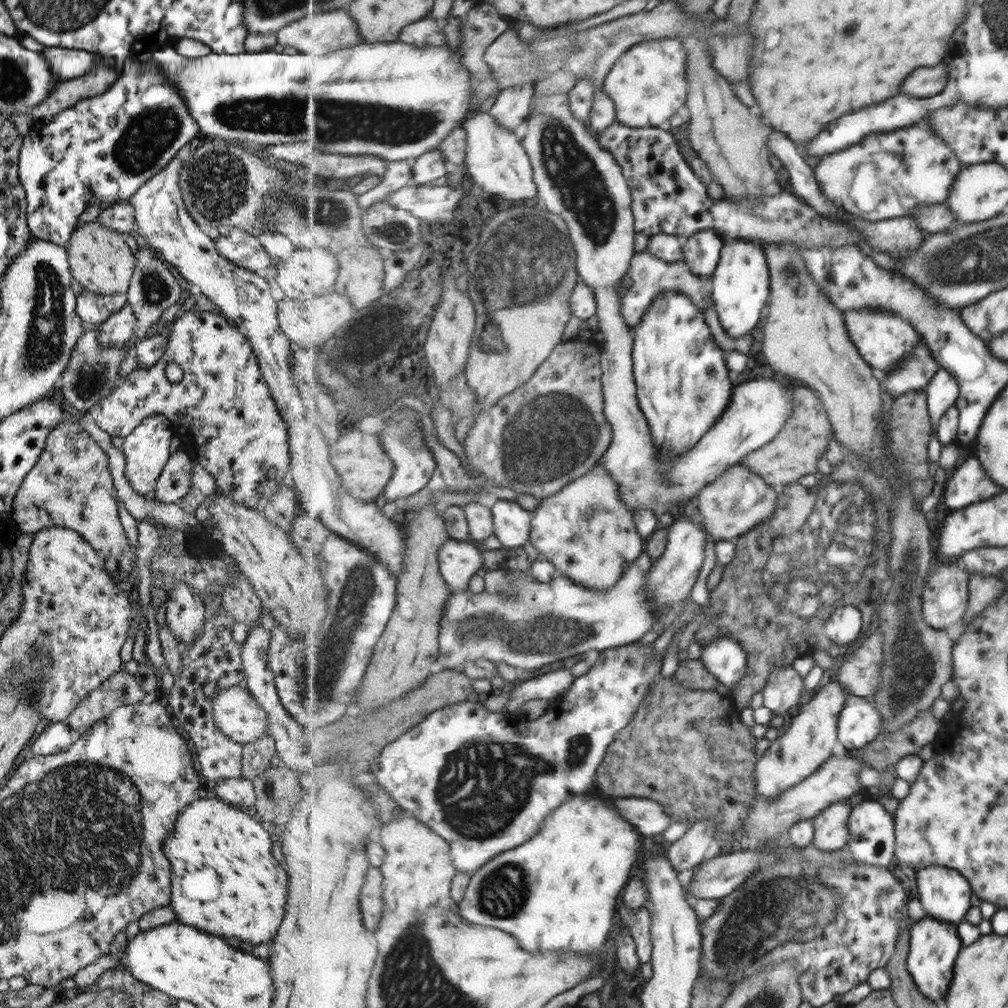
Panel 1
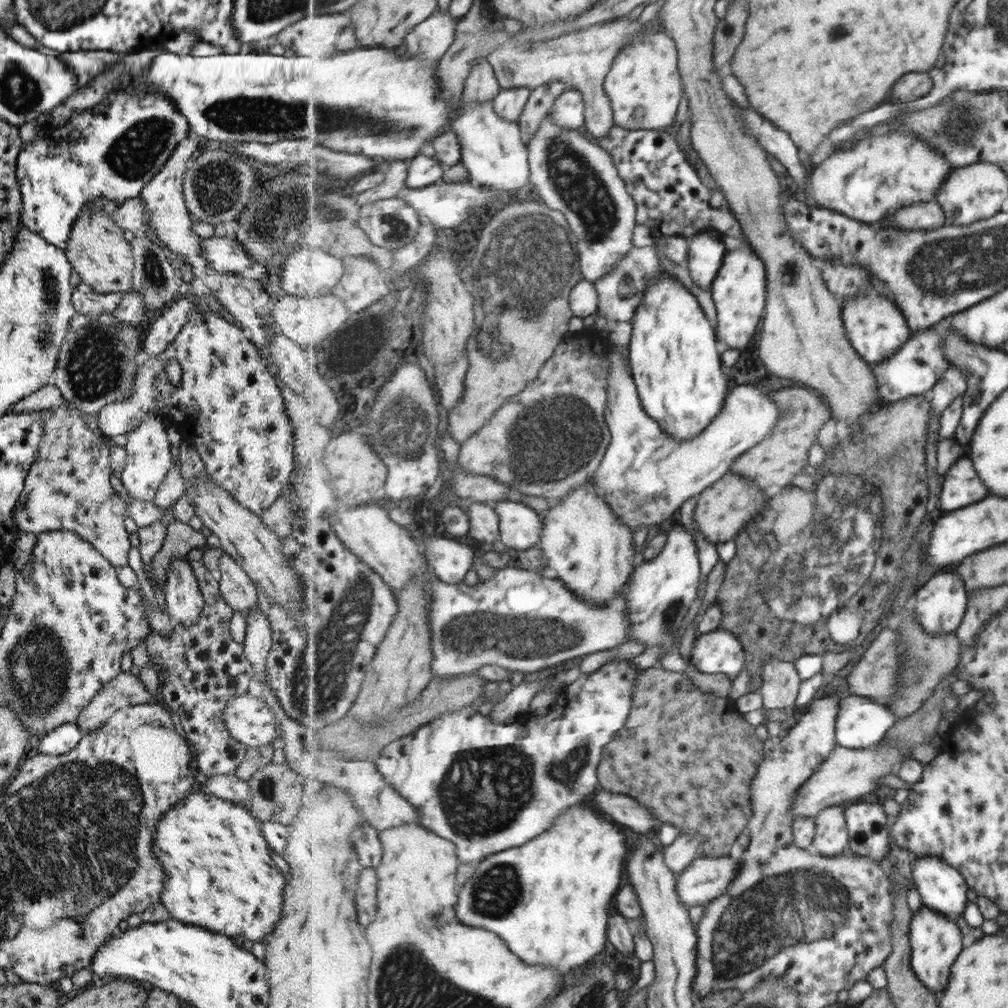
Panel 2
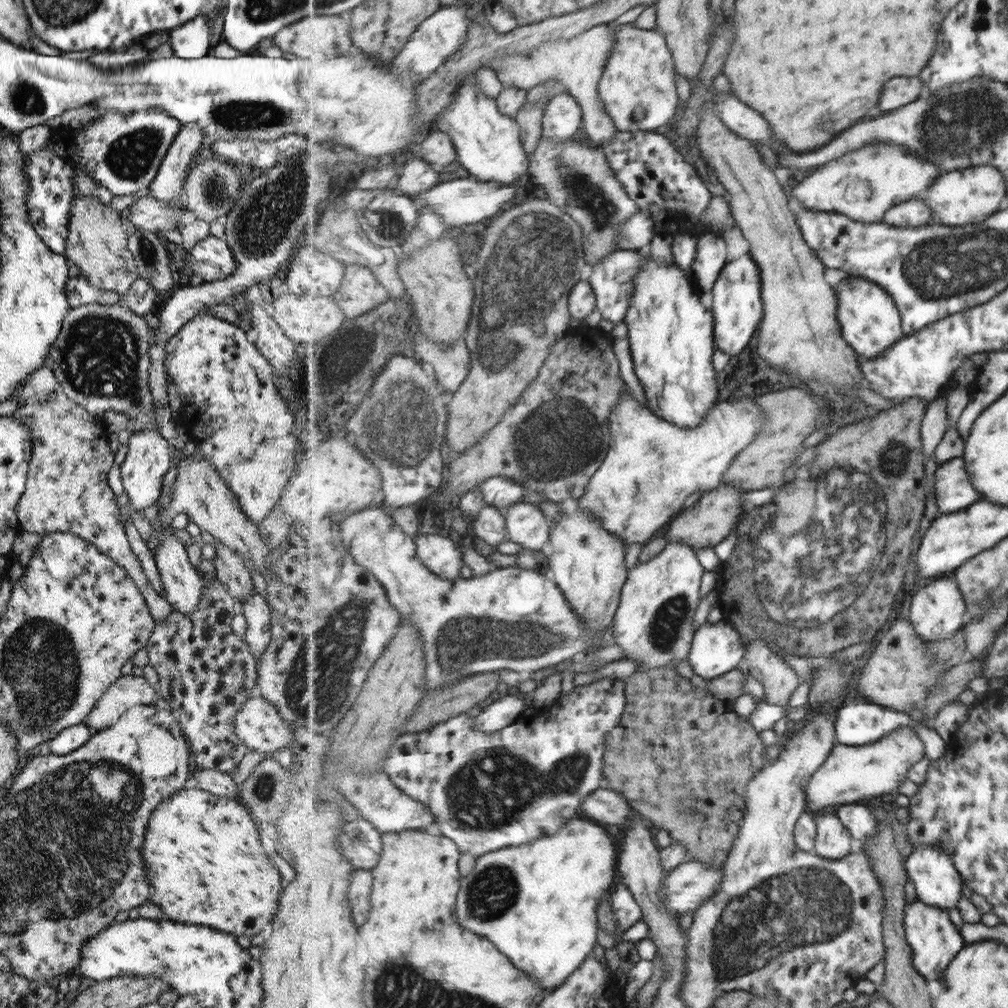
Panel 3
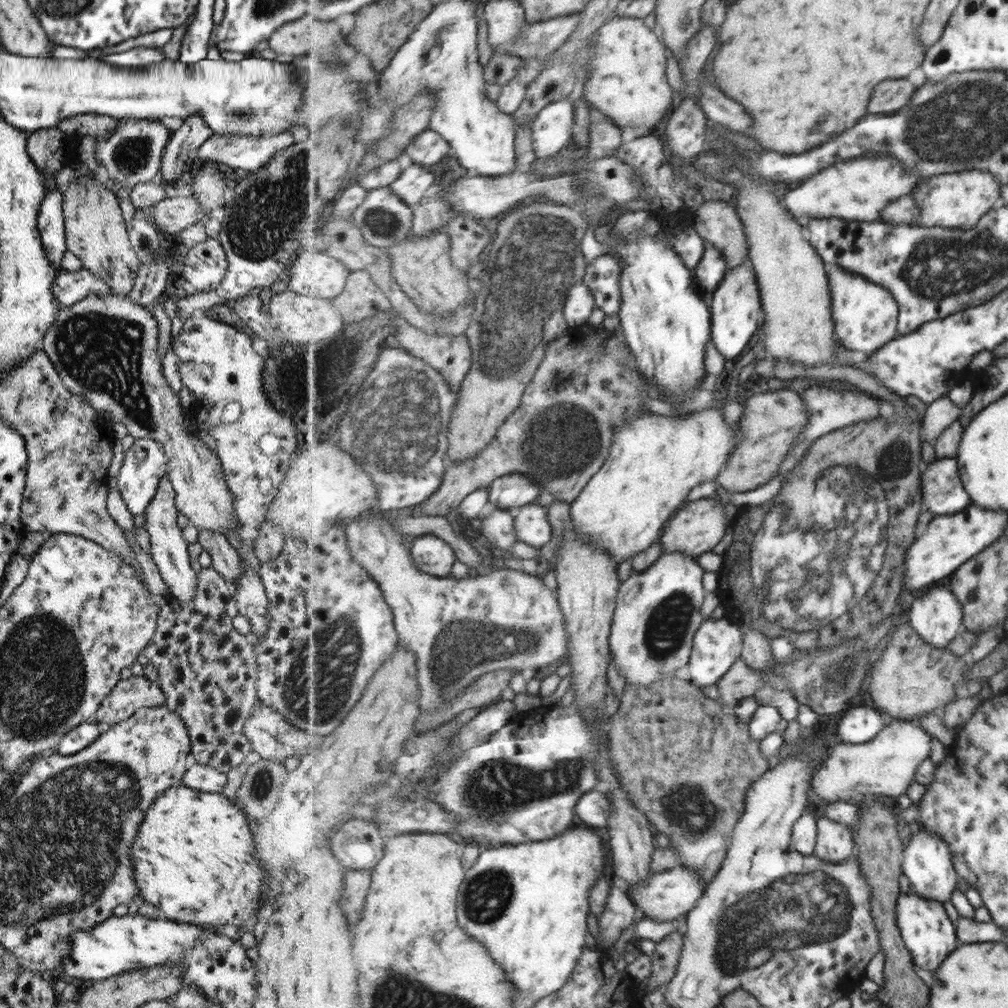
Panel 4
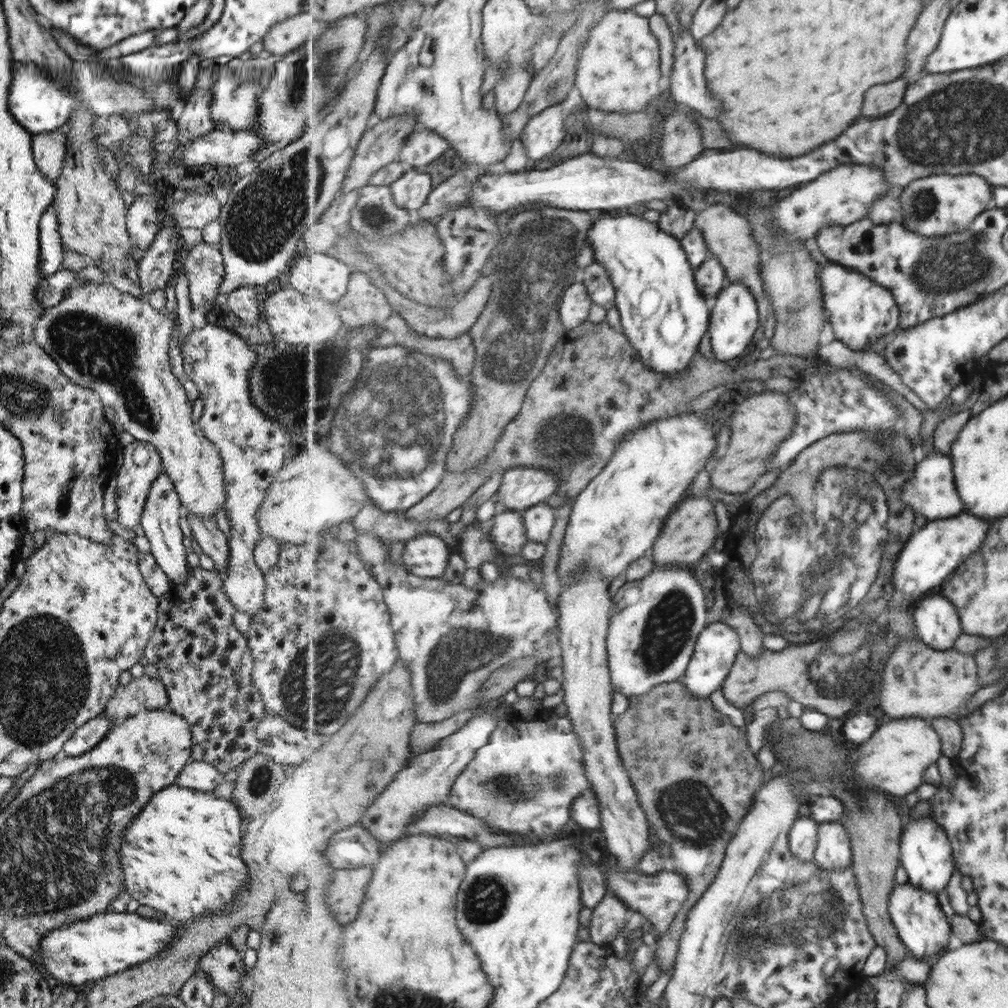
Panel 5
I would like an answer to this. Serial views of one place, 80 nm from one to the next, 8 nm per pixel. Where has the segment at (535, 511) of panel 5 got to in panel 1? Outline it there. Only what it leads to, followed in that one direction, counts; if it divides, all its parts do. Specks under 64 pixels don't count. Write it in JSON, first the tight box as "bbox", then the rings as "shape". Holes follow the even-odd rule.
{"bbox":[492,499,534,550],"shape":[[[498,499],[492,513],[495,536],[503,547],[517,550],[531,543],[534,511],[521,508],[515,500]]]}

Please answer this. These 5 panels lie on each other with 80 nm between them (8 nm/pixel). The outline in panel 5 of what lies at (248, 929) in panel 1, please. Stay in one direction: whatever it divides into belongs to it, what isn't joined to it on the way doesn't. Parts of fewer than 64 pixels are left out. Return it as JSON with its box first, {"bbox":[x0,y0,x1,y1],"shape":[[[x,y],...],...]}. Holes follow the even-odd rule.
{"bbox":[119,784,248,922],"shape":[[[175,784],[154,792],[145,808],[127,828],[123,846],[119,848],[123,892],[139,905],[180,922],[193,921],[231,905],[235,893],[243,889],[247,880],[248,870],[240,857],[244,819],[231,800],[219,798],[213,792],[201,792]]]}

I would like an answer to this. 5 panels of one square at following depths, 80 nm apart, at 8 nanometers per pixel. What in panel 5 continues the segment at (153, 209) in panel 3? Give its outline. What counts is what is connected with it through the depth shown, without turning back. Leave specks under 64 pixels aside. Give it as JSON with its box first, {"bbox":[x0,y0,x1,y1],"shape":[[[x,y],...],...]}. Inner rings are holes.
{"bbox":[167,192,221,230],"shape":[[[190,192],[181,202],[171,202],[167,216],[181,228],[201,230],[208,222],[218,218],[221,206],[210,192],[204,195]]]}

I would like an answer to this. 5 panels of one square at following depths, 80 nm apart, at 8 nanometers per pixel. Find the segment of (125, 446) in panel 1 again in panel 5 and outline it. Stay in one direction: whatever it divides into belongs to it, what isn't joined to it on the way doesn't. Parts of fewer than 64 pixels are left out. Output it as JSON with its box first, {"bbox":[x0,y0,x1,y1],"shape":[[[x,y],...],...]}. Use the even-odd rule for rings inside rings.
{"bbox":[115,441,161,529],"shape":[[[144,441],[140,445],[147,449],[145,466],[121,466],[115,474],[116,521],[125,529],[135,529],[140,522],[143,505],[150,484],[157,478],[161,468],[161,458],[152,444]]]}

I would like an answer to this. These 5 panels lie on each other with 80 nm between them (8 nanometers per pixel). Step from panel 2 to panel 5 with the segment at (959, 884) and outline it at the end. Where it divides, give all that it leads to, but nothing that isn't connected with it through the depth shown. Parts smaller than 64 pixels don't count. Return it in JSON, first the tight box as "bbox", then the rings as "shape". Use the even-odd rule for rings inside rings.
{"bbox":[902,815,956,895],"shape":[[[930,815],[909,819],[902,833],[902,865],[907,871],[911,884],[923,891],[937,895],[950,886],[956,871],[954,848],[946,830]]]}

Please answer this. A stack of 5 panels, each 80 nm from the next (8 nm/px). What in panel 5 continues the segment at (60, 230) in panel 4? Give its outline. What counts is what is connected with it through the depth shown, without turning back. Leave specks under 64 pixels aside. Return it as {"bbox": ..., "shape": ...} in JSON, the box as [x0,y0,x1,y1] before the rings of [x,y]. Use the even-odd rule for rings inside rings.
{"bbox":[37,206,64,280],"shape":[[[47,206],[41,213],[38,231],[39,256],[37,273],[44,280],[44,278],[61,268],[64,249],[58,233],[57,215],[53,206]]]}

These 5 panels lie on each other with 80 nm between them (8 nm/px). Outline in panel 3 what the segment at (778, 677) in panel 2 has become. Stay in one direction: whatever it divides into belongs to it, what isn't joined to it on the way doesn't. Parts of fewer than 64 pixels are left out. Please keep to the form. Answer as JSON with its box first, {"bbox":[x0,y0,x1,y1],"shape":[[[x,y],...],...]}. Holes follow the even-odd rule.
{"bbox":[744,640,803,706],"shape":[[[761,640],[750,644],[744,664],[750,675],[764,687],[764,702],[769,704],[787,706],[793,692],[803,682],[795,669]]]}

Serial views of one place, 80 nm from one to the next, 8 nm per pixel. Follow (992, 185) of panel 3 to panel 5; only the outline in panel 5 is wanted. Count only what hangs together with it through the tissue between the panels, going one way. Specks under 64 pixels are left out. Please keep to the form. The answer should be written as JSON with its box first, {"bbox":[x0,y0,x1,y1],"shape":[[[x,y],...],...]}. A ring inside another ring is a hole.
{"bbox":[898,174,991,237],"shape":[[[940,174],[920,178],[898,191],[905,212],[899,222],[927,237],[965,232],[991,202],[991,185],[976,174]]]}

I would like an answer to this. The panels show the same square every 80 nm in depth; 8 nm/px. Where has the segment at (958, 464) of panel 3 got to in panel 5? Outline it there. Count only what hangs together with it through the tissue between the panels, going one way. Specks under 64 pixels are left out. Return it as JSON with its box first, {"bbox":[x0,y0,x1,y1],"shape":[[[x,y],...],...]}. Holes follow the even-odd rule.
{"bbox":[902,451,964,522],"shape":[[[932,451],[917,464],[915,475],[903,490],[902,499],[917,516],[922,515],[927,522],[957,516],[964,511],[964,500],[959,494],[954,474],[954,462],[949,455]]]}

